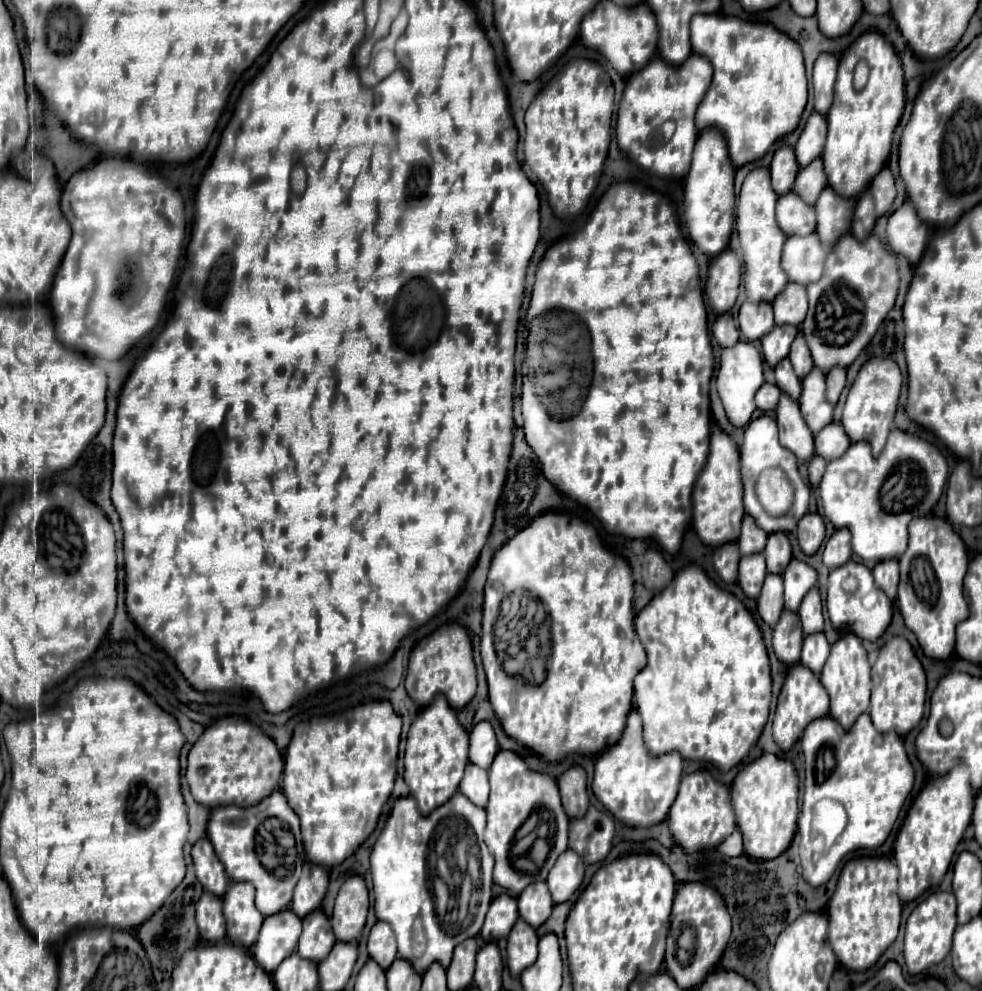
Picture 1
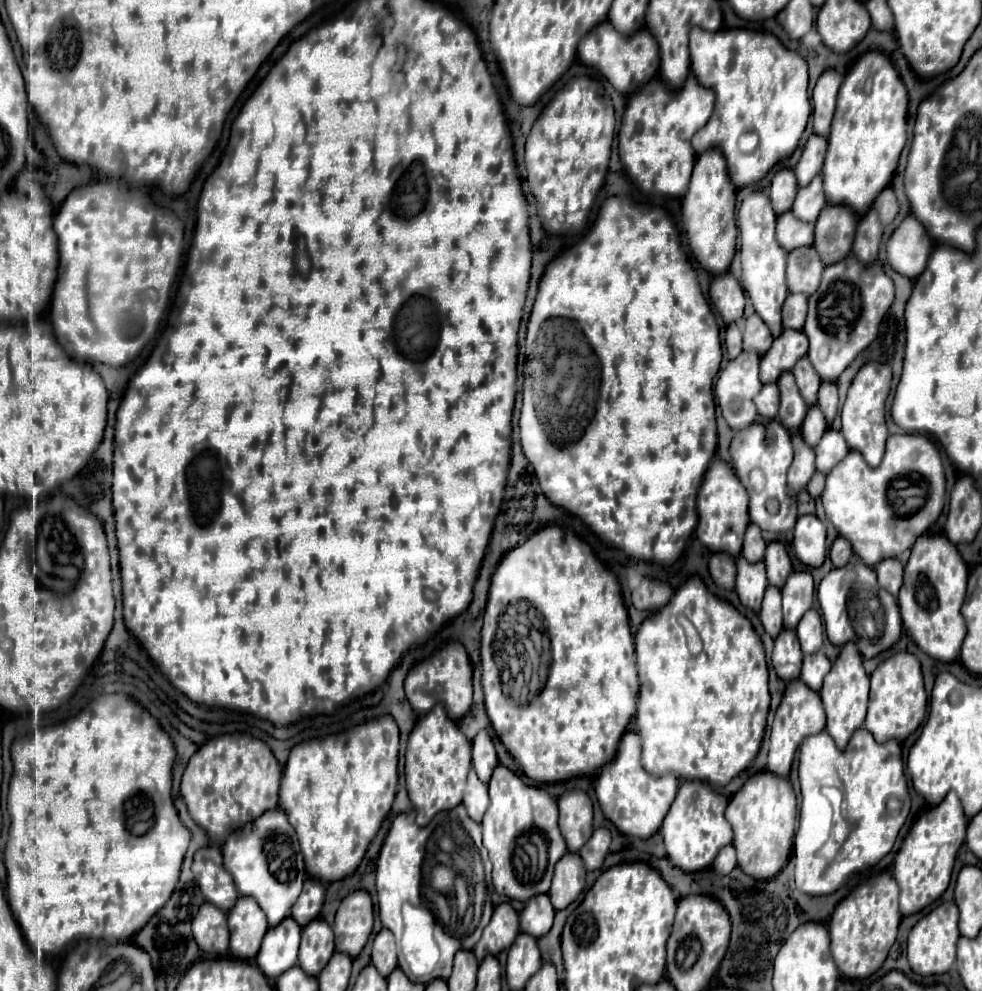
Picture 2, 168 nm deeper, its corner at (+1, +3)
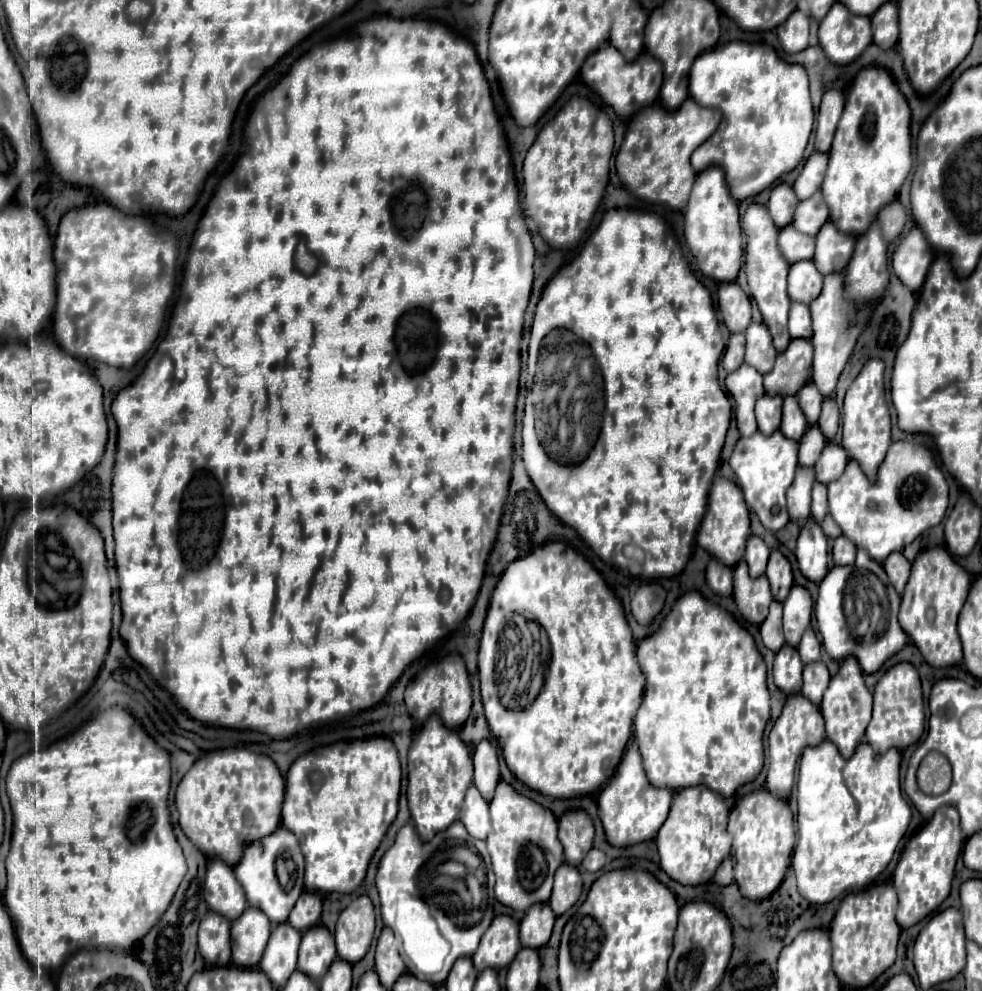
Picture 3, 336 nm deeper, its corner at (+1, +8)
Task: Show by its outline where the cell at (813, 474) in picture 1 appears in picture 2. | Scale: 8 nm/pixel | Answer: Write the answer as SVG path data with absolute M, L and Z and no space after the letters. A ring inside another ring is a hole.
M816 471L816 475L812 475L812 479L810 479L810 483L808 483L808 493L816 499L816 497L820 497L820 493L822 493L822 489L824 489L824 475L820 475L820 471Z

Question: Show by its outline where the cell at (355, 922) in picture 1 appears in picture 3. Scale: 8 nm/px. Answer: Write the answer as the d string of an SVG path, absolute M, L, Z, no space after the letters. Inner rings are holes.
M360 896L342 910L336 922L336 948L338 958L350 964L360 962L374 938L374 904L368 896Z

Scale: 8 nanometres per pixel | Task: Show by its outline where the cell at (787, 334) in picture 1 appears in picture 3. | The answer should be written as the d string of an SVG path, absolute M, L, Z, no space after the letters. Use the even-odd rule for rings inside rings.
M792 340L788 350L778 354L774 370L764 376L766 394L796 396L812 380L812 342Z

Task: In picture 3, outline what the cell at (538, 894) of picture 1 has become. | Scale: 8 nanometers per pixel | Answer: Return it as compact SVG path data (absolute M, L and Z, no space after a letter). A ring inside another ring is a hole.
M548 902L544 904L534 904L524 920L520 922L520 942L522 946L528 946L532 950L538 950L548 944L552 936L552 926L554 926L556 916L552 914L552 908Z

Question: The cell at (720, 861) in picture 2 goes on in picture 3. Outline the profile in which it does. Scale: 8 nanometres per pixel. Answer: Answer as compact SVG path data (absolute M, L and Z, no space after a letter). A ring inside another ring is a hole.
M726 858L726 860L718 866L718 870L716 870L716 874L714 874L714 882L716 882L718 886L728 886L728 884L734 882L734 876L732 876L732 860L730 860L730 858Z

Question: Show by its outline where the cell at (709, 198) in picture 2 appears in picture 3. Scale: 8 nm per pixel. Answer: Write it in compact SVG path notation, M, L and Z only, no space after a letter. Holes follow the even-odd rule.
M712 166L696 176L684 212L684 238L704 276L716 282L736 282L742 266L742 230L738 222L738 202L732 198L720 168Z

